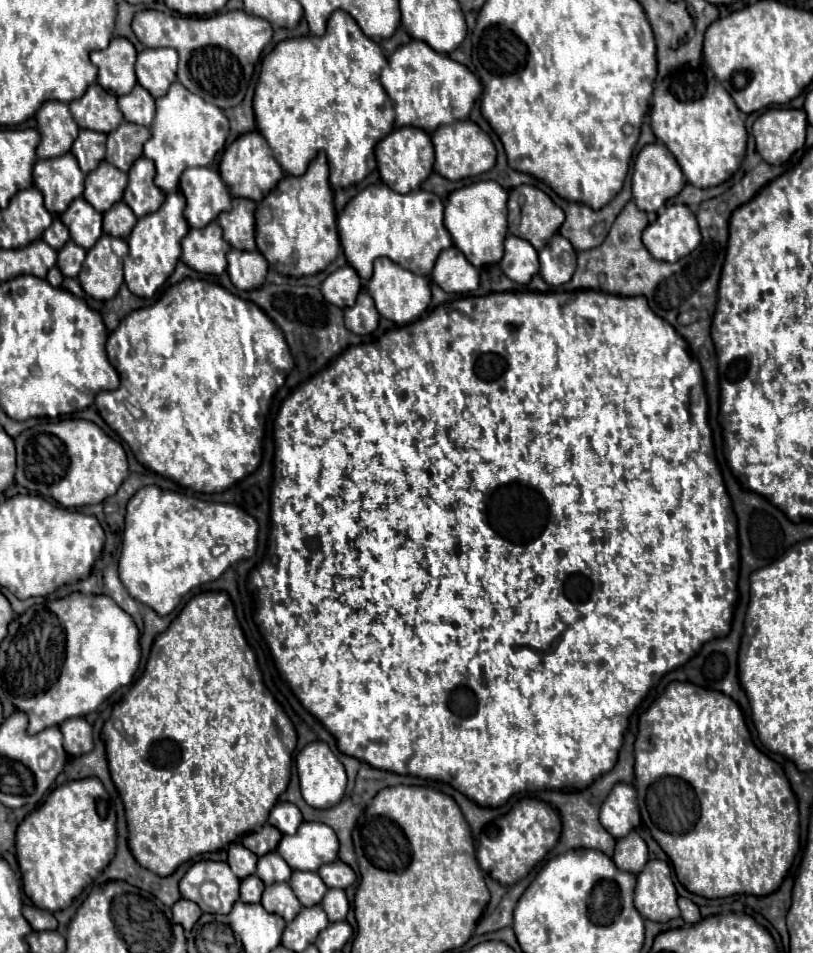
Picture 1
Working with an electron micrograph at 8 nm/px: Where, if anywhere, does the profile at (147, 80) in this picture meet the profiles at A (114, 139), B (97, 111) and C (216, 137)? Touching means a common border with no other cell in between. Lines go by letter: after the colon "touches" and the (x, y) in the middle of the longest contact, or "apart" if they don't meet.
A: apart
B: apart
C: touches (166, 91)

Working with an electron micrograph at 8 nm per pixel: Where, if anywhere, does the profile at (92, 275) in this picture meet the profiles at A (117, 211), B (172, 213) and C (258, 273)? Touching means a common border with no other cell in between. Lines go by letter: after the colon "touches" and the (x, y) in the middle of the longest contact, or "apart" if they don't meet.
A: touches (114, 236)
B: touches (123, 260)
C: apart

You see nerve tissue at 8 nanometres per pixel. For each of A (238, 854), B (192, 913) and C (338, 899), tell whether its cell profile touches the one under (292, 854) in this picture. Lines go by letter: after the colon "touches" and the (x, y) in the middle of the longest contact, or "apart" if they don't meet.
A: apart
B: apart
C: apart

